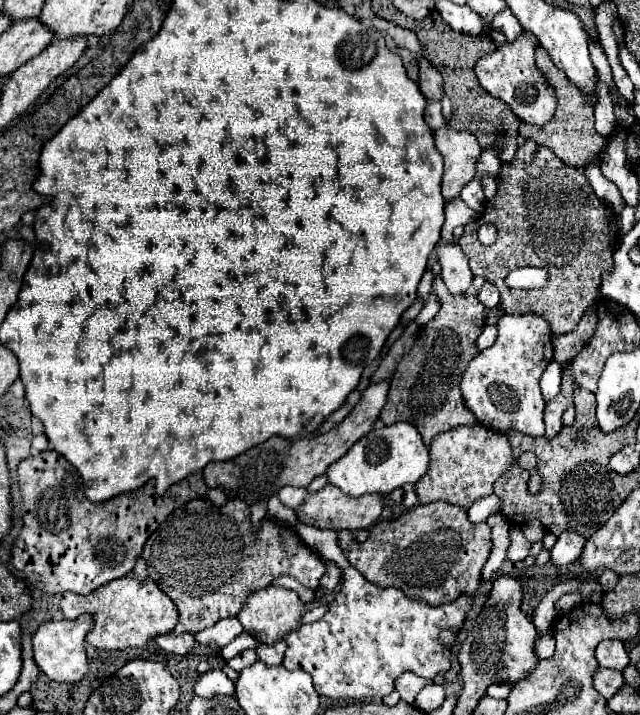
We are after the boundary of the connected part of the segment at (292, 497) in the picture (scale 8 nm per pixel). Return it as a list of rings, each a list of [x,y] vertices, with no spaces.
[[[284,486],[282,490],[278,490],[278,498],[280,498],[282,504],[286,504],[290,508],[296,508],[296,488]]]

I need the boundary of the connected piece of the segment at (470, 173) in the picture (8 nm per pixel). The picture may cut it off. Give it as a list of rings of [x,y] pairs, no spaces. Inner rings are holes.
[[[442,126],[434,132],[436,148],[444,158],[444,178],[442,178],[442,196],[452,200],[460,194],[462,186],[474,178],[474,164],[480,156],[480,144],[466,130],[454,130]]]

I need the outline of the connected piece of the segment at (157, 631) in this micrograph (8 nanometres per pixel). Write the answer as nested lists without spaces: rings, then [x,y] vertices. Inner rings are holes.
[[[142,558],[136,560],[136,566],[130,574],[112,580],[88,596],[80,596],[76,592],[66,592],[60,602],[60,610],[66,620],[78,618],[78,614],[90,612],[94,614],[94,630],[88,632],[86,642],[94,648],[102,650],[124,650],[128,646],[144,646],[148,640],[172,632],[178,624],[178,610],[172,600],[156,586],[154,580],[148,578],[146,562]]]

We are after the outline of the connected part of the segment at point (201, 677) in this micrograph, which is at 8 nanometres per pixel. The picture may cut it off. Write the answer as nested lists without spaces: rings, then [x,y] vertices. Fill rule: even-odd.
[[[210,670],[196,676],[194,694],[200,698],[212,698],[216,694],[234,694],[234,682],[222,670]]]

